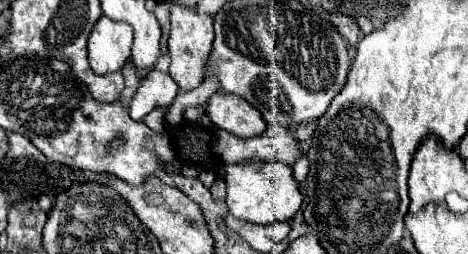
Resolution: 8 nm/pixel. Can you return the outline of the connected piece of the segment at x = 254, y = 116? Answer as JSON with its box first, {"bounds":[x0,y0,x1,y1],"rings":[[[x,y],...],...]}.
{"bounds":[207,92,265,138],"rings":[[[219,92],[209,98],[207,104],[211,122],[221,130],[227,130],[241,138],[251,138],[265,130],[263,116],[247,104],[245,98],[229,92]]]}

